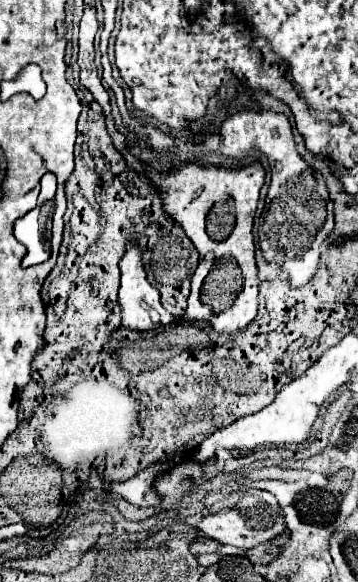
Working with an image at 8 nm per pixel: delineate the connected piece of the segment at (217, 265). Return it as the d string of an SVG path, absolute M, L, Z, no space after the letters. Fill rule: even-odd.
M148 162L142 165L145 173L147 170L151 185L160 193L166 215L184 227L192 245L200 251L198 267L192 273L194 295L188 299L184 319L206 321L218 335L240 335L258 313L258 277L254 263L252 225L258 193L264 185L262 165L254 163L252 167L230 171L190 163L172 168L163 175ZM202 243L206 243L206 247L202 247Z

